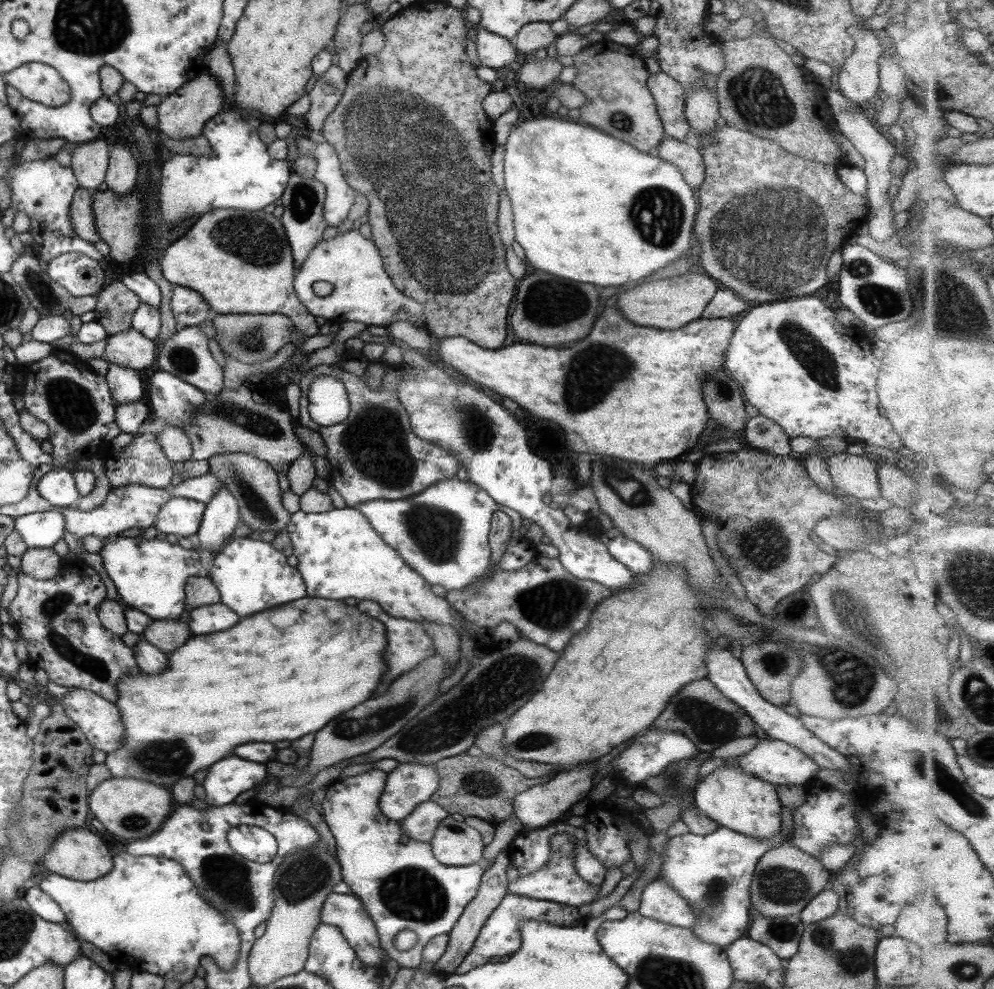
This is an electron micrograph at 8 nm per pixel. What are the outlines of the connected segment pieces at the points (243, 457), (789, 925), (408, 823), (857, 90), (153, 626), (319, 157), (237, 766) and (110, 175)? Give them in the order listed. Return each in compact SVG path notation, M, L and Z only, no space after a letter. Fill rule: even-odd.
M229 452L215 454L207 458L210 474L215 476L223 487L233 495L237 501L240 523L247 525L249 530L267 532L283 532L289 523L291 514L281 504L281 491L277 485L277 474L267 462L258 460L251 454L243 452Z
M799 913L789 914L785 918L763 918L755 914L751 917L745 936L767 946L777 958L786 960L798 950L804 927Z
M427 800L399 822L401 833L410 840L430 843L436 827L447 817L447 812L435 802Z
M850 28L847 35L853 39L853 52L845 58L845 62L839 68L837 86L839 92L856 108L859 103L865 102L877 92L879 66L876 62L883 52L883 47L879 38L867 28Z
M152 620L140 634L161 652L171 652L189 638L186 620Z
M306 136L293 137L298 155L313 155L317 166L313 178L325 187L323 198L323 219L327 226L337 226L347 218L353 204L354 191L345 183L345 177L339 169L338 156L332 146L327 143L315 143Z
M225 758L209 768L209 778L202 783L205 797L203 802L211 807L224 806L241 792L252 791L267 776L265 764L245 762L241 758Z
M110 141L107 170L104 182L107 189L113 191L117 197L127 194L128 190L136 186L137 160L125 145L117 141Z

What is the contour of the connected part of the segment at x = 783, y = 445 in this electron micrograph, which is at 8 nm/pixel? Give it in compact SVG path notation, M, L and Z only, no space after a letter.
M756 415L748 418L743 432L743 441L755 450L777 456L789 454L790 438L785 435L777 423L764 416Z

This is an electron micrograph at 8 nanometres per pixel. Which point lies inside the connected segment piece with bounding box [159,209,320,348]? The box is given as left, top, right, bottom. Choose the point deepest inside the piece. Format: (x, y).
(240, 262)

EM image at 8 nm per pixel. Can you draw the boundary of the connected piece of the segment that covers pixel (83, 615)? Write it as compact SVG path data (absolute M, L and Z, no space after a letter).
M65 557L53 578L39 580L19 570L16 580L16 595L9 603L8 618L17 635L25 638L26 665L31 669L44 670L48 679L57 686L83 688L113 703L117 698L117 680L121 676L135 676L140 670L131 648L123 644L121 637L101 626L97 612L99 602L105 598L105 585L98 572L77 557Z

